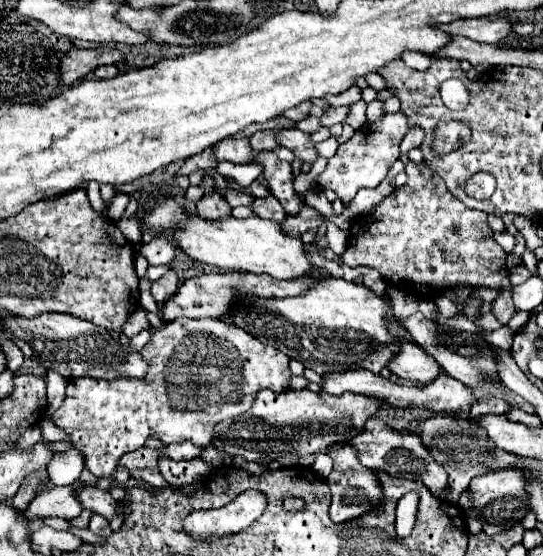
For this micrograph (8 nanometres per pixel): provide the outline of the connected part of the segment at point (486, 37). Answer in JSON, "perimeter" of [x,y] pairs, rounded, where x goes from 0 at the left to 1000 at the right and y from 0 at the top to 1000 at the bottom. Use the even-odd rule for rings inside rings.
{"perimeter":[[[895,31],[888,34],[847,34],[836,41],[825,41],[814,49],[814,56],[825,56],[829,63],[851,63],[862,67],[877,77],[899,77],[899,81],[917,81],[939,63],[939,41],[932,34],[902,38]]]}

